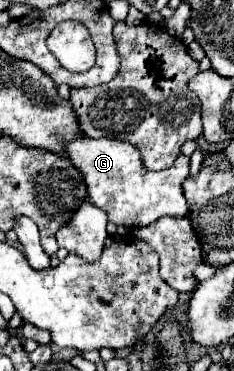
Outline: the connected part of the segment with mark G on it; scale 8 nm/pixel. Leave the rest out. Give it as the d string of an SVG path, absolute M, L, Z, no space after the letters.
M80 136L68 142L66 158L84 174L90 202L108 214L108 222L126 228L140 228L152 224L160 216L186 216L188 202L182 192L182 182L188 176L190 158L180 154L176 162L160 172L144 170L140 152L128 142L116 142L110 138L92 140Z

